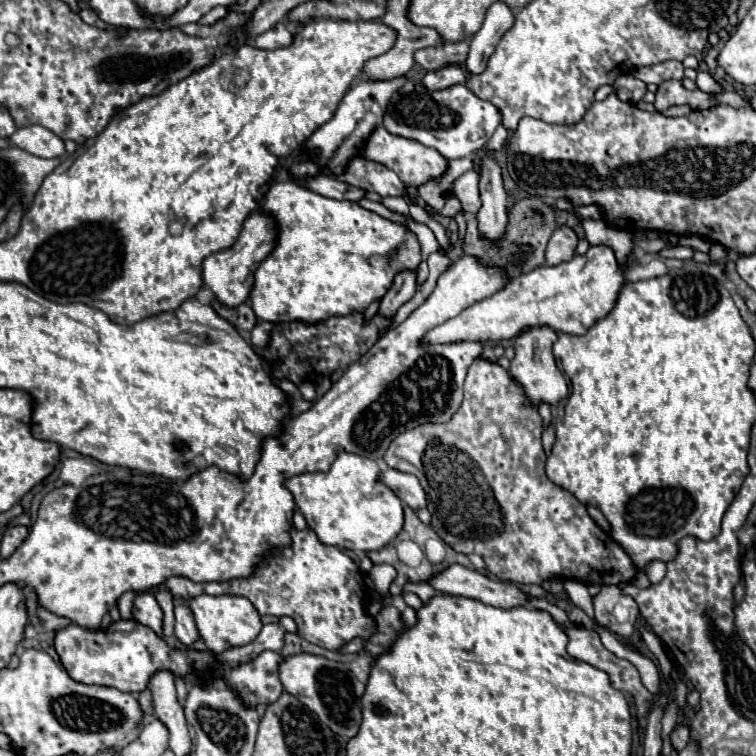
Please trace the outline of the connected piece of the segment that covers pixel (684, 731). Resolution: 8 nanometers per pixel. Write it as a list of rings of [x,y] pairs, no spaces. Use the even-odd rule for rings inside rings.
[[[675,727],[669,739],[671,739],[671,745],[675,751],[685,749],[685,745],[689,743],[689,727]]]

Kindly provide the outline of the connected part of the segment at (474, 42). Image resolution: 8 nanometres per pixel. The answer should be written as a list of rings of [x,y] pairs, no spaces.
[[[491,5],[485,13],[485,21],[481,29],[471,39],[469,57],[465,61],[469,73],[483,73],[489,57],[493,55],[493,49],[497,47],[497,41],[503,37],[503,33],[513,25],[513,11],[507,5]]]

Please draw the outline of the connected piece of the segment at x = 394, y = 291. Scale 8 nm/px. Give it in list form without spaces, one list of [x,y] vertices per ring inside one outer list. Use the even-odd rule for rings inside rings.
[[[405,269],[401,273],[395,275],[393,285],[389,287],[389,291],[385,293],[379,313],[385,317],[391,317],[403,303],[407,303],[417,287],[417,269]]]

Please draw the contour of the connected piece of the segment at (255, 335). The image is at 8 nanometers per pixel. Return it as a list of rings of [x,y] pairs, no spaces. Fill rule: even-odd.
[[[260,322],[251,331],[251,343],[253,347],[265,347],[269,341],[269,333],[273,329],[273,323]]]

